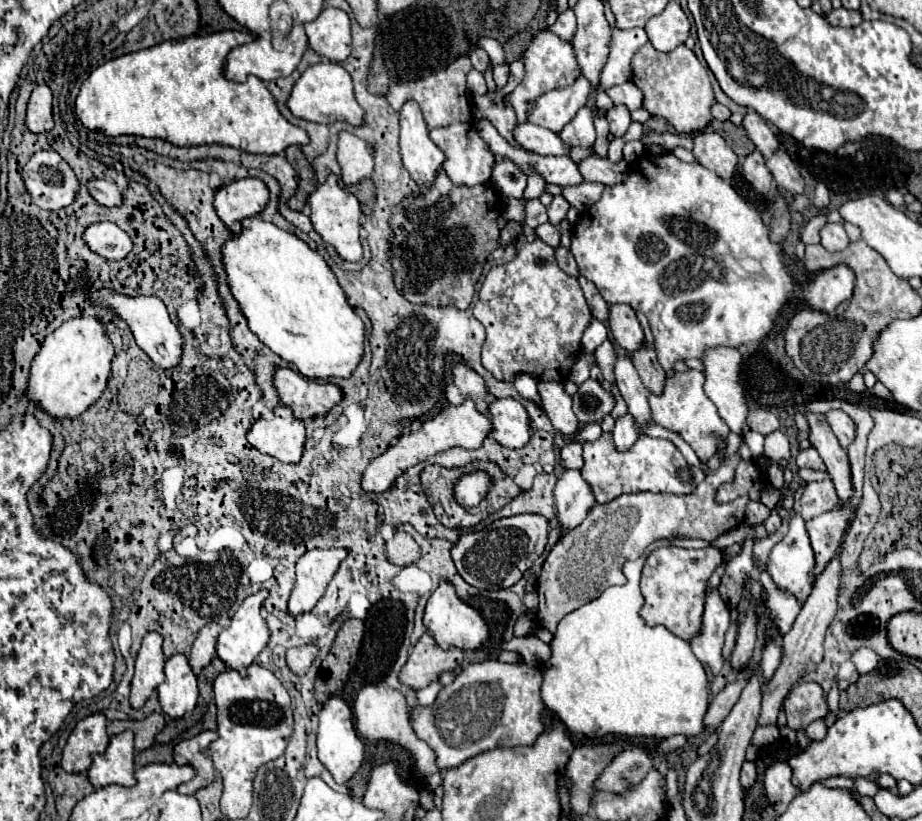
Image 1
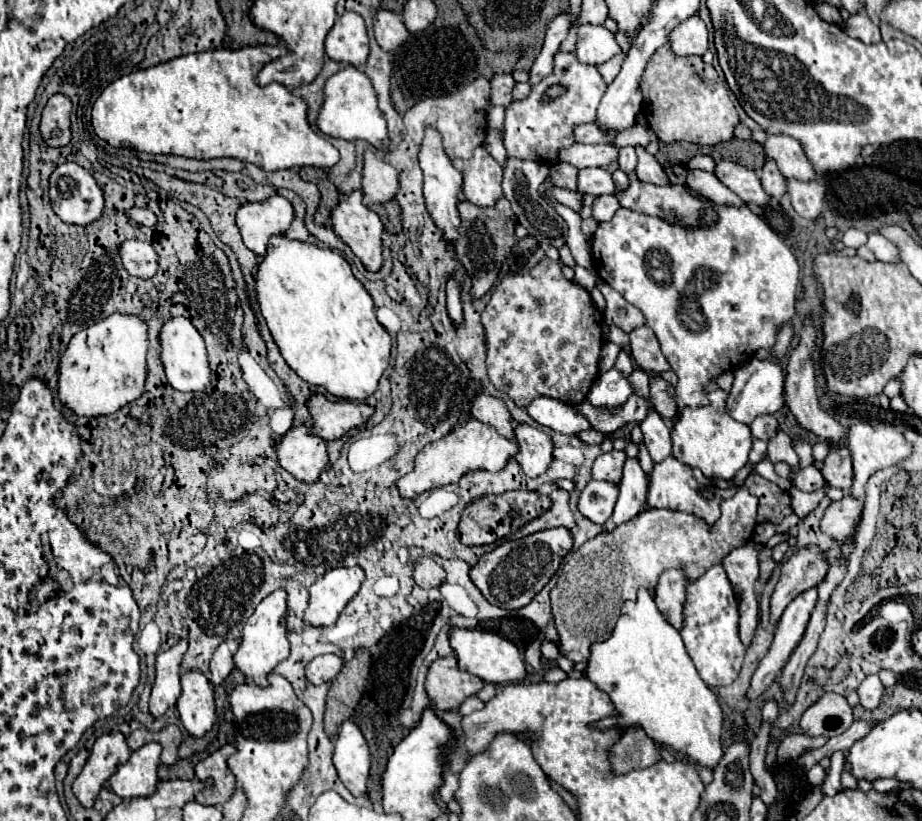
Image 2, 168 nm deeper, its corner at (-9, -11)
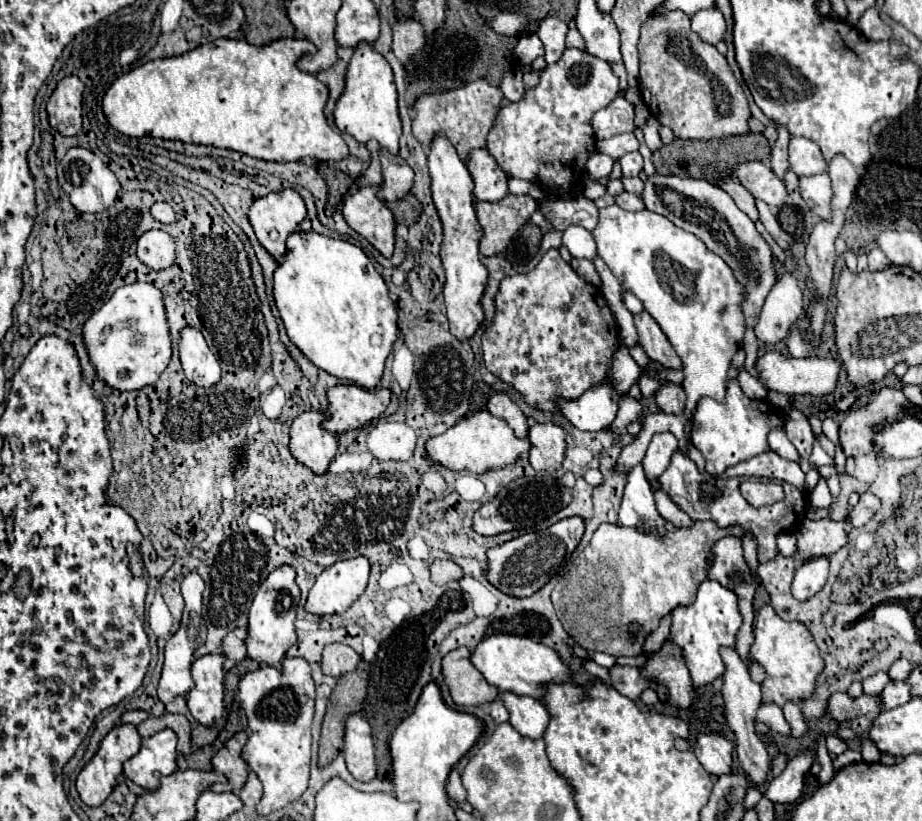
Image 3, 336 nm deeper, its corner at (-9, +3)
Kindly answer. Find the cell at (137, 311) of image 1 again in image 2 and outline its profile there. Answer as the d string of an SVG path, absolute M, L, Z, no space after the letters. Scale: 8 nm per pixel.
M171 318L161 330L161 360L169 384L181 392L201 392L211 384L211 370L207 362L205 342L187 318Z

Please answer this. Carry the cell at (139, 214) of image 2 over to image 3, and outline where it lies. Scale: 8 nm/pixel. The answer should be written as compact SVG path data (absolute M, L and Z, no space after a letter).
M155 202L155 204L151 206L151 216L153 216L155 220L159 220L159 222L173 222L173 220L175 220L173 208L171 208L169 204L165 204L165 202Z

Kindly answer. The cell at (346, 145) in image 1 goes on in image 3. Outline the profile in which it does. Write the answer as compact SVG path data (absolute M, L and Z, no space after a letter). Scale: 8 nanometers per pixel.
M383 154L381 158L381 172L383 172L383 184L377 190L377 196L381 200L399 200L409 194L409 188L413 184L413 170L407 164L395 164Z

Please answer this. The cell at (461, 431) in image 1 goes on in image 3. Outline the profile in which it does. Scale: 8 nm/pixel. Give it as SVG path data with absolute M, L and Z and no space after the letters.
M479 410L461 418L455 426L445 430L443 434L429 438L425 450L427 450L427 458L433 464L441 464L457 472L469 470L473 474L483 474L491 468L513 464L523 452L529 450L529 440L517 438L503 418L493 416L489 410Z

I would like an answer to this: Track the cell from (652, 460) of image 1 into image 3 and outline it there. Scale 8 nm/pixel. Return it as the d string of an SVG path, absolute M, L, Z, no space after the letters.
M677 450L673 454L671 464L659 476L659 482L661 482L661 488L665 490L665 494L671 496L671 500L691 516L691 520L713 520L721 528L737 522L743 526L745 532L753 532L759 540L759 562L771 560L777 554L777 544L775 544L777 532L791 530L795 524L801 522L801 518L805 516L805 510L807 510L807 496L799 488L795 488L795 508L793 508L793 486L789 486L785 482L783 482L785 498L781 502L761 506L761 508L753 508L745 502L745 498L739 492L741 478L707 480L703 474L699 474L695 462L689 460L681 450Z

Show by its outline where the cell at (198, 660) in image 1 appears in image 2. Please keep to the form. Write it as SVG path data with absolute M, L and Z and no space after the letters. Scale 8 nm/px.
M225 640L213 654L211 658L211 682L217 686L221 684L235 668L235 662L233 662L233 656L239 648L239 642L237 640Z

